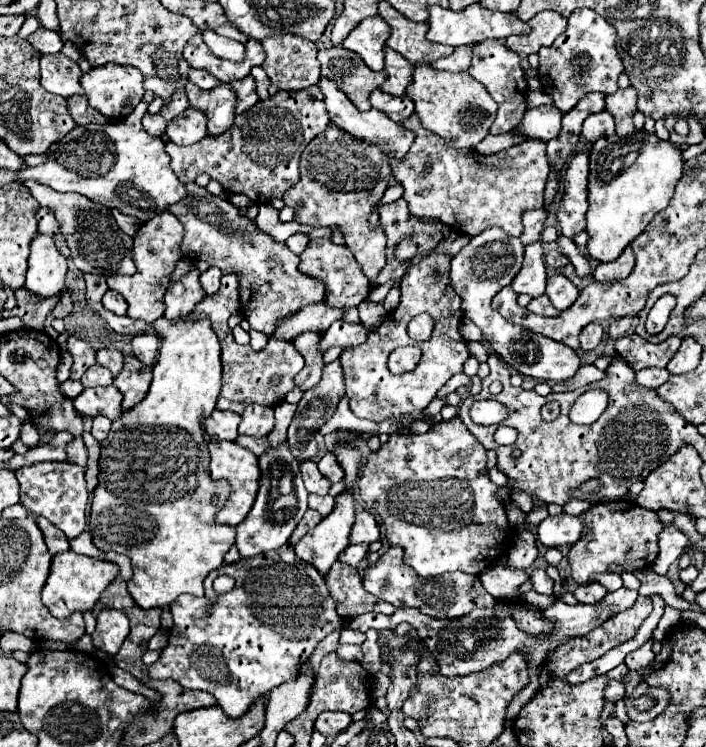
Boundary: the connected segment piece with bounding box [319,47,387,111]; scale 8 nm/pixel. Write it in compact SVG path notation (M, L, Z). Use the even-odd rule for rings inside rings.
M343 47L319 51L319 61L321 75L331 77L357 109L371 109L369 93L385 81L385 71L371 71L357 53Z

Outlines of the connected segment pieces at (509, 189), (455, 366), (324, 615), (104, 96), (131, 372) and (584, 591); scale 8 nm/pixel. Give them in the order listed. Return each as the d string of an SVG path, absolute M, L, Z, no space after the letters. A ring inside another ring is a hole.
M415 113L401 121L401 127L415 133L405 161L395 161L385 149L381 151L393 169L395 181L403 185L402 197L415 217L437 217L445 225L467 235L477 235L487 227L501 227L507 235L519 237L521 213L525 209L543 207L543 191L549 175L545 143L523 141L495 155L477 155L473 149L453 149L443 137L429 133L421 127ZM427 163L431 165L431 173L423 175Z
M437 253L413 265L407 277L399 285L401 289L399 307L385 317L385 321L381 323L377 331L369 333L363 345L343 349L339 361L343 367L343 375L345 375L345 387L347 387L345 395L349 397L349 407L357 417L371 419L375 423L381 423L383 419L395 419L399 421L399 425L407 427L411 425L411 421L403 419L403 415L413 415L415 419L419 419L423 409L437 395L437 391L453 375L463 371L463 363L469 357L469 351L467 351L467 343L459 335L459 323L461 323L463 311L461 311L461 297L453 291L449 277L447 277L449 261L451 261L451 255ZM435 271L443 275L441 281L433 279ZM419 313L429 313L435 321L433 335L425 343L411 341L407 333L409 321ZM403 345L419 345L423 355L421 355L419 365L411 373L393 375L387 369L387 357L395 347L403 347Z
M291 537L285 545L281 545L281 549L221 565L217 571L211 571L205 577L203 597L177 597L177 601L171 605L173 627L169 633L169 643L161 651L161 657L149 665L149 675L153 679L175 679L187 689L211 693L225 715L233 719L245 715L253 701L267 697L267 693L277 685L293 681L319 641L323 641L329 633L343 629L343 619L337 617L337 605L329 593L329 587L325 585L325 577L317 573L313 565L301 561L293 547L295 541ZM219 575L231 575L237 581L229 593L217 595L213 591L213 579Z
M113 63L103 65L103 67L95 67L89 73L83 73L81 87L85 89L89 105L111 121L127 117L137 107L137 103L143 99L143 93L145 93L143 91L143 77L141 77L139 69L133 69L131 65L113 65Z
M125 357L123 371L115 377L113 385L123 393L123 411L129 411L145 399L151 385L151 367L141 365L135 357Z
M589 583L589 585L577 587L573 595L575 595L575 599L577 599L579 603L597 603L597 601L601 601L601 599L605 597L605 593L607 593L607 589L605 589L603 585L599 585L599 583Z

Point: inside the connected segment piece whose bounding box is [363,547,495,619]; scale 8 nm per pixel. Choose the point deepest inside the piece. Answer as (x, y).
(453, 594)

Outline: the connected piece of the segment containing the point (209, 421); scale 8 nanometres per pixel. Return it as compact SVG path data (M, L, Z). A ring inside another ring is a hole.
M215 409L209 417L203 419L205 431L219 441L235 441L237 439L237 425L241 417L233 411L219 411Z

